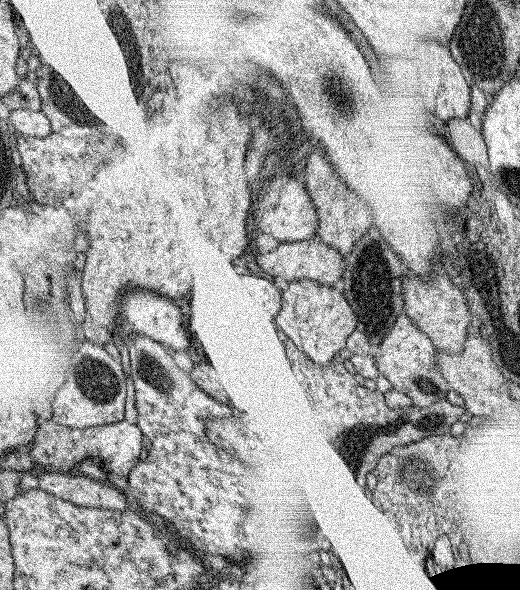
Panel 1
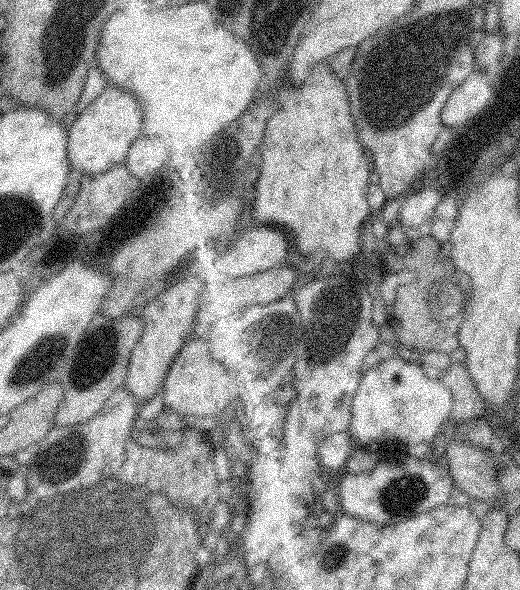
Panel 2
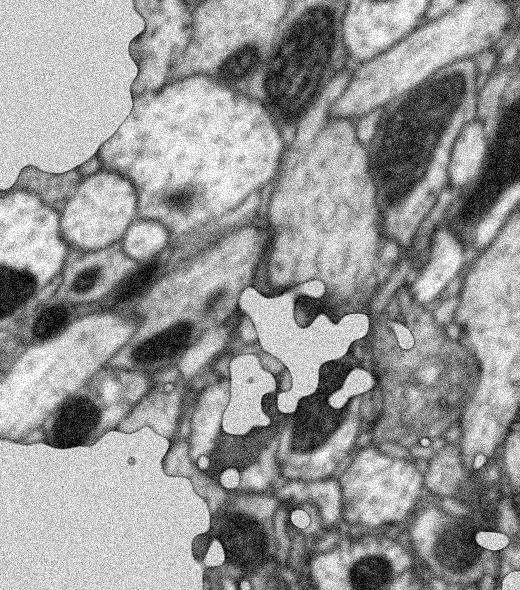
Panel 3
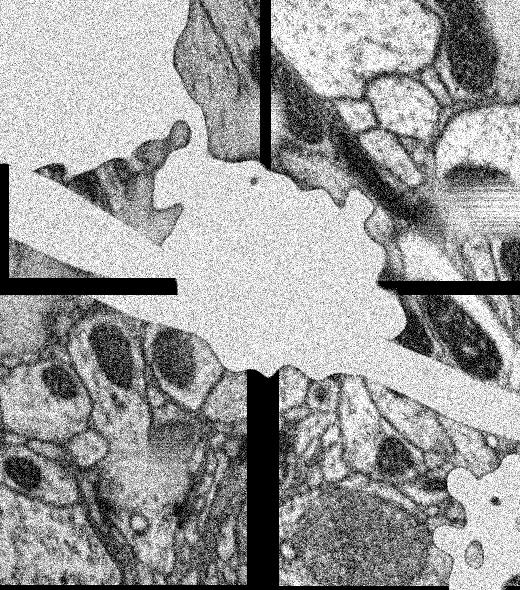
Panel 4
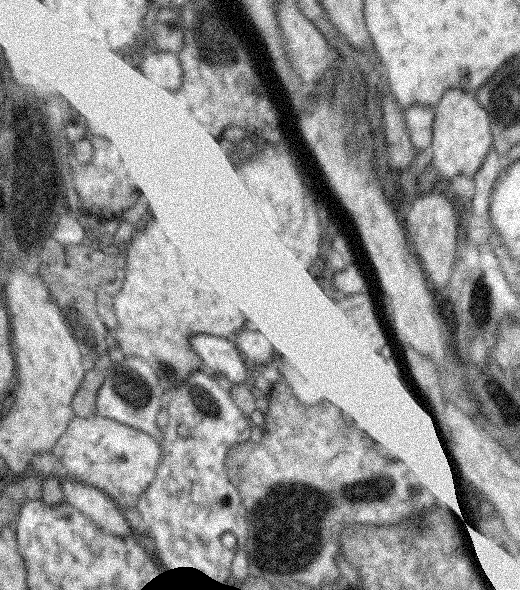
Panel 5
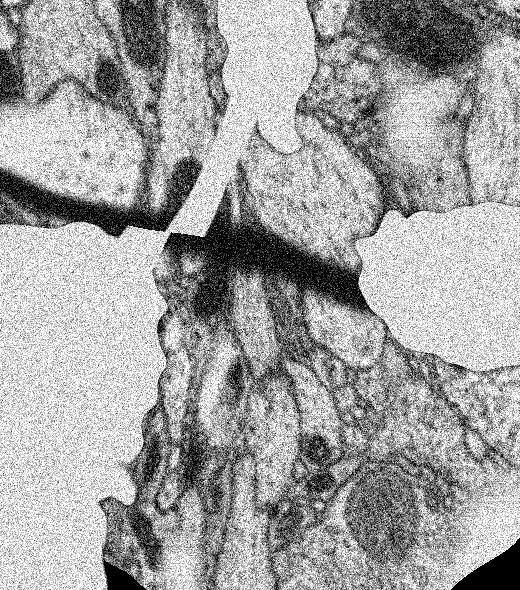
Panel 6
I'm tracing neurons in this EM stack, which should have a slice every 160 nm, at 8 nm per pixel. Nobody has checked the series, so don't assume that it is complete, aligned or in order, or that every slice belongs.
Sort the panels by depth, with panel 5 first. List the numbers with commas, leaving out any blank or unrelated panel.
5, 1, 6, 4, 2, 3

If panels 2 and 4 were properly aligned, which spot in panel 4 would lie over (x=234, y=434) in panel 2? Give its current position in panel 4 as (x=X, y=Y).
(x=196, y=452)

